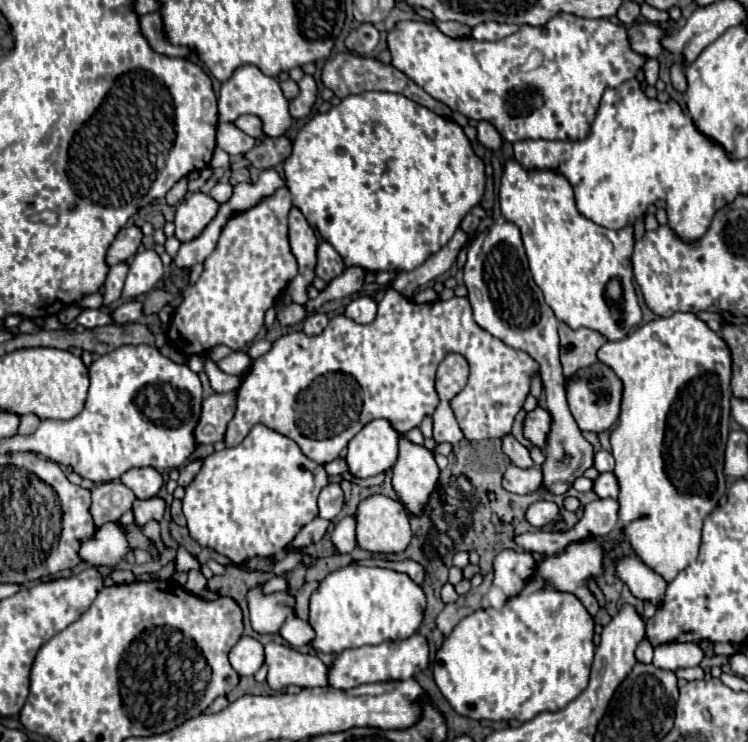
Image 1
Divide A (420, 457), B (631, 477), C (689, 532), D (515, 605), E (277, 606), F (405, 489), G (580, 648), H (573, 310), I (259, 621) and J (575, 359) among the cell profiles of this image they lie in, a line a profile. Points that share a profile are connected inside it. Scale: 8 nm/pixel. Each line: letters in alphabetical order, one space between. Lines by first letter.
A F
B C
D G
E I
H
J

